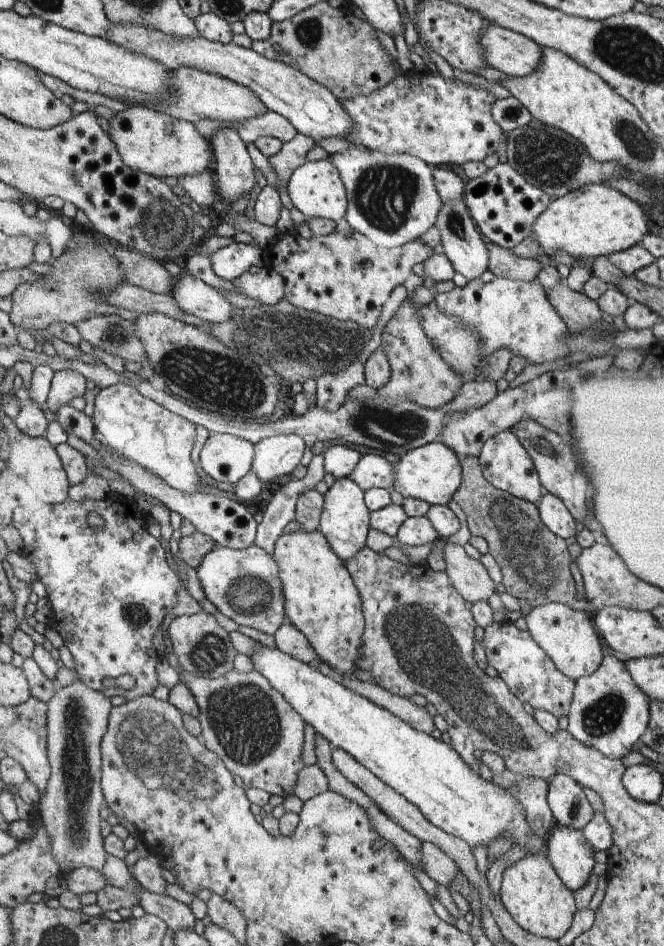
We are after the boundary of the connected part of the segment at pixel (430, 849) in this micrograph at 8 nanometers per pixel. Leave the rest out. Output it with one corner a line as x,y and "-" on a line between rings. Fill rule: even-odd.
423,841
421,850
421,866
423,871
435,880
438,885
444,885
448,888
451,880
455,878
455,874
459,871
458,865
435,844

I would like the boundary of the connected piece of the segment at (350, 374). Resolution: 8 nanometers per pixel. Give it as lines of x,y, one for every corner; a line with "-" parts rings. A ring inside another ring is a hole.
360,362
351,364
345,371
326,373
317,382
316,405
328,412
334,412
345,403
348,391
357,384
365,384
365,366

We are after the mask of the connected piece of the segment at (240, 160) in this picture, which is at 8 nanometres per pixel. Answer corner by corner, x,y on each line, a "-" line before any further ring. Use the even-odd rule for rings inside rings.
222,128
211,136
211,141
215,150
214,168
220,196
231,205
236,202
236,198
248,194
254,188
255,164
236,129

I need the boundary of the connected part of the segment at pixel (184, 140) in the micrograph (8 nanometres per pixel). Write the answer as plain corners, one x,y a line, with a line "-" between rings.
132,105
118,111
109,120
109,133
124,162
136,171
159,176
161,179
174,176
199,175
212,160
210,144
200,135
191,122
173,118
168,114
142,105

